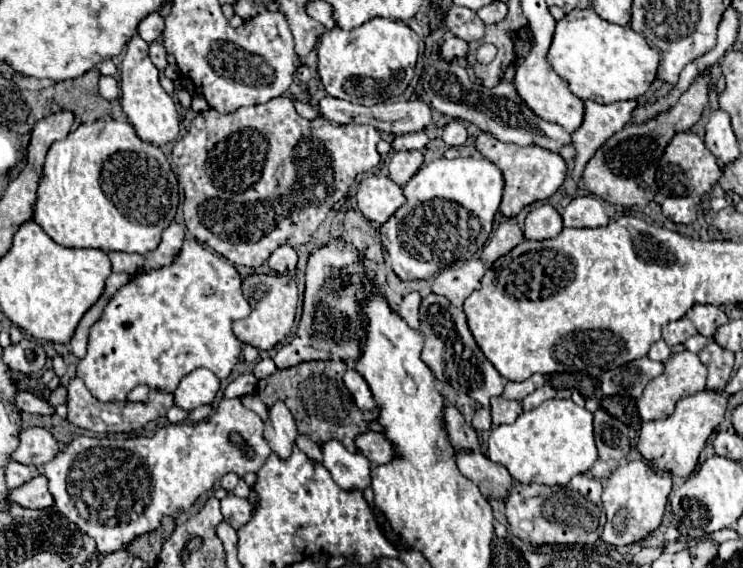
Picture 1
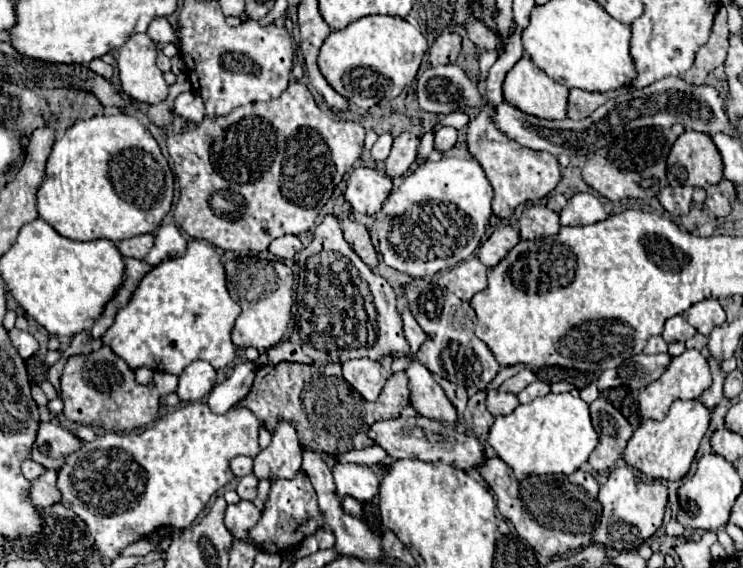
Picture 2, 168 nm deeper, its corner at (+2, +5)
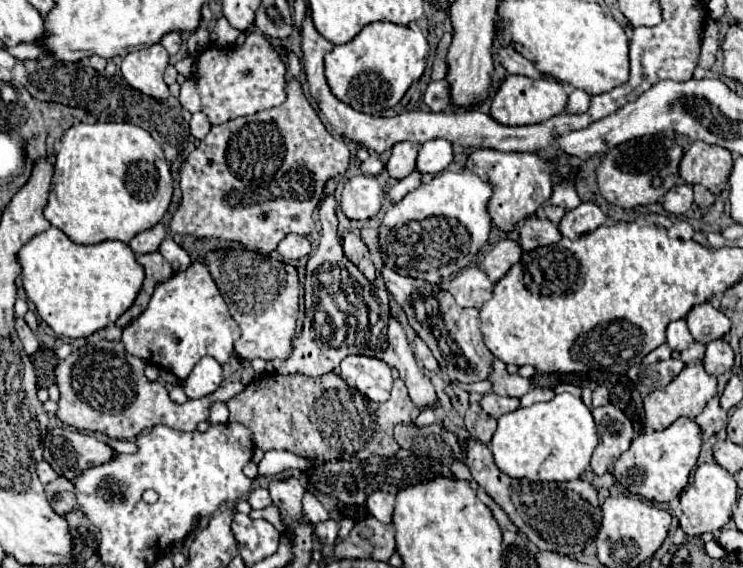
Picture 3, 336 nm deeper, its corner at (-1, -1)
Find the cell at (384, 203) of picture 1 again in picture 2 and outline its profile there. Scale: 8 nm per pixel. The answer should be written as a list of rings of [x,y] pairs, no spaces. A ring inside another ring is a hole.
[[[355,168],[347,180],[345,200],[359,214],[375,214],[387,200],[393,184],[391,178],[373,168]]]

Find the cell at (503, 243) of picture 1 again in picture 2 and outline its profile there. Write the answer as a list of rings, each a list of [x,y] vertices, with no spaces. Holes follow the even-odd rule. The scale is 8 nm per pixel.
[[[511,226],[497,228],[497,230],[487,238],[487,242],[479,248],[477,256],[479,256],[479,260],[491,270],[491,268],[495,268],[495,266],[507,256],[507,252],[509,252],[519,240],[521,240],[521,238],[519,238],[519,232],[513,230]]]

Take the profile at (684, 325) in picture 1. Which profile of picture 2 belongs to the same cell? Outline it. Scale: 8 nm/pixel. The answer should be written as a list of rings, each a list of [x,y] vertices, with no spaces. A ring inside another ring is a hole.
[[[673,316],[665,322],[665,330],[661,336],[665,338],[665,342],[685,342],[695,334],[697,330],[685,320],[685,316]]]

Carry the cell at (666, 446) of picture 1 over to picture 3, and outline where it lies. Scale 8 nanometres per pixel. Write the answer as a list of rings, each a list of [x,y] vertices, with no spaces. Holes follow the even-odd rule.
[[[680,416],[666,430],[648,430],[632,440],[632,446],[614,464],[616,480],[632,494],[654,502],[670,502],[680,496],[688,484],[690,470],[694,468],[702,444],[702,430],[692,418]]]

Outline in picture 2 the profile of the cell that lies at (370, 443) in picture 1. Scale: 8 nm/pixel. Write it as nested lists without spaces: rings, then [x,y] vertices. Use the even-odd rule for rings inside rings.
[[[399,416],[399,418],[393,418],[393,420],[373,424],[371,430],[369,430],[369,436],[383,450],[387,450],[387,454],[395,460],[399,460],[399,458],[417,458],[417,460],[423,460],[423,462],[441,460],[441,462],[445,462],[449,466],[455,466],[455,468],[461,468],[465,472],[483,464],[485,462],[485,452],[483,452],[481,442],[475,436],[467,436],[467,434],[459,432],[457,428],[455,428],[455,434],[453,434],[453,428],[455,426],[451,426],[447,422],[431,420],[431,418],[425,418],[425,416],[415,416],[415,418]]]

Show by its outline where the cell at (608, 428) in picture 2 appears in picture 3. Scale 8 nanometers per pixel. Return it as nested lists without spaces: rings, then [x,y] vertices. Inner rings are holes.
[[[612,404],[592,408],[592,416],[598,424],[600,436],[600,444],[592,456],[592,472],[596,476],[602,476],[628,450],[634,440],[634,428],[624,412]]]

